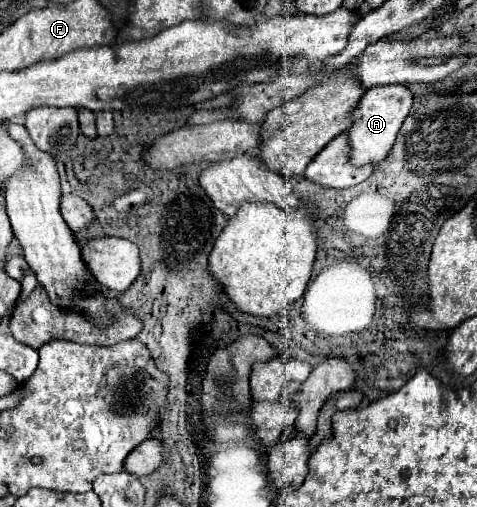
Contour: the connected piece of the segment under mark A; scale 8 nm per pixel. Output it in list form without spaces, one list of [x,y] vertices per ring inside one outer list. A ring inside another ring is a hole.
[[[405,85],[371,87],[363,93],[361,101],[351,111],[353,123],[347,131],[351,165],[355,165],[355,167],[363,167],[363,165],[379,167],[387,159],[387,155],[393,149],[393,143],[397,139],[397,133],[411,111],[411,103],[413,103],[413,95]]]

